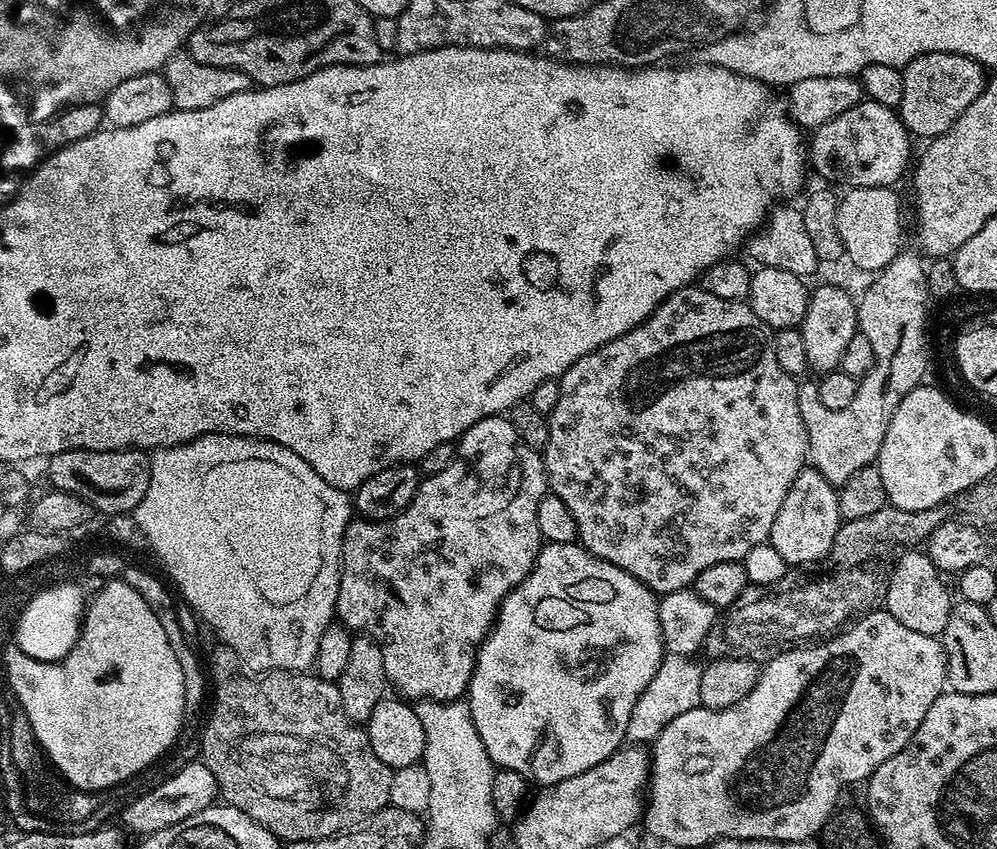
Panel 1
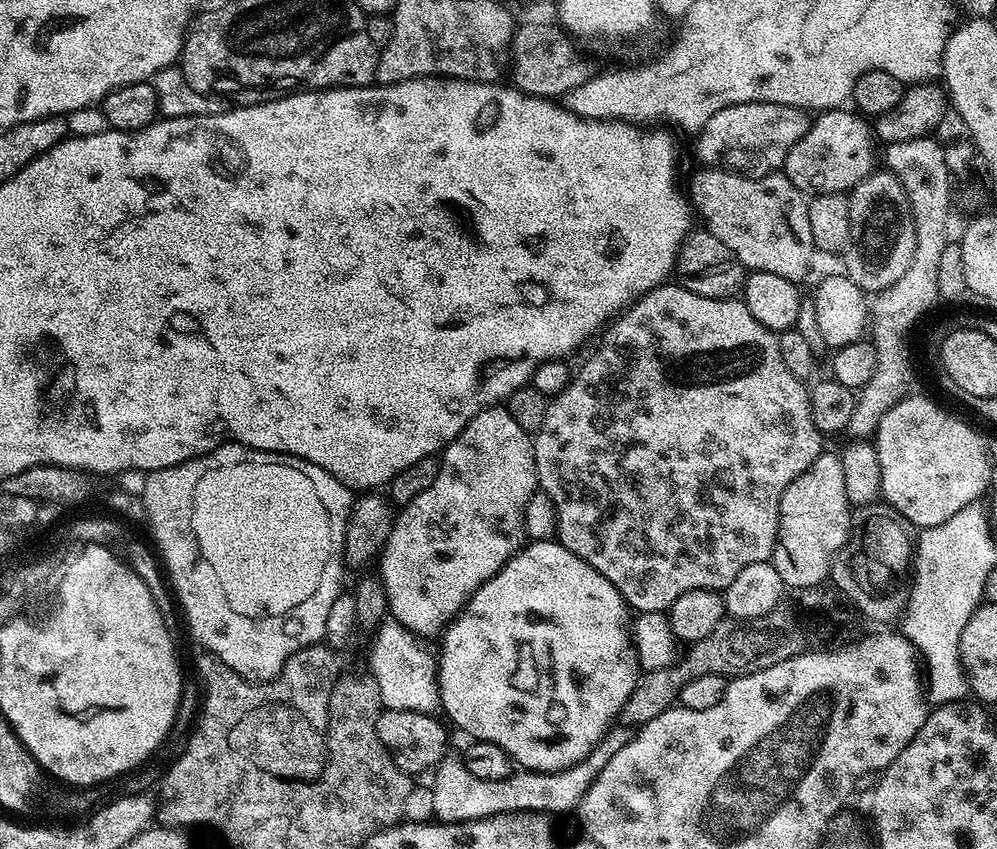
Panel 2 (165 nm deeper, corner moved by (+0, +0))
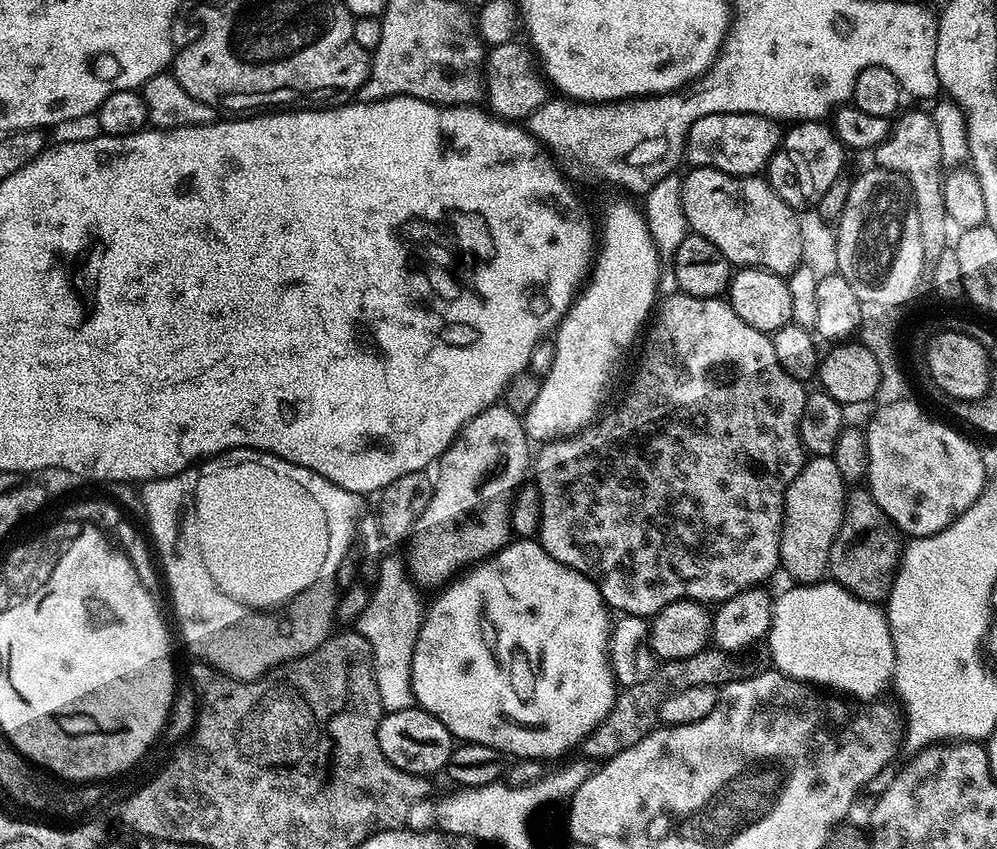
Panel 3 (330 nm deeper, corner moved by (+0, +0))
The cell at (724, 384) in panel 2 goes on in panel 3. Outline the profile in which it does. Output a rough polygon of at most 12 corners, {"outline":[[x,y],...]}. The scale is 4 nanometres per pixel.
{"outline":[[664,296],[620,409],[541,443],[538,543],[609,609],[780,568],[806,388]]}

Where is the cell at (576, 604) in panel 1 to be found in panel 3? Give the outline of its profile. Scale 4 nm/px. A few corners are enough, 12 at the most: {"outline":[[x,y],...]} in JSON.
{"outline":[[516,538],[427,605],[416,704],[547,762],[618,695],[596,583]]}

